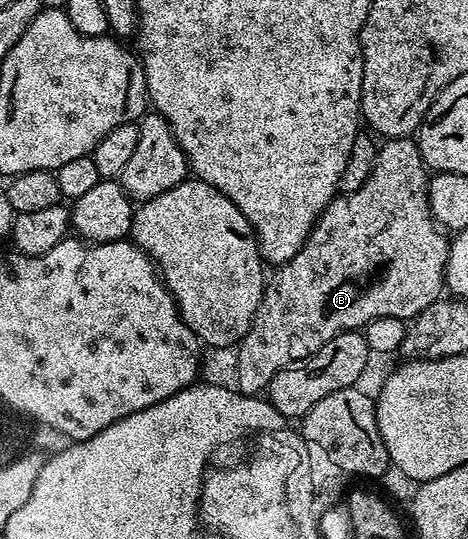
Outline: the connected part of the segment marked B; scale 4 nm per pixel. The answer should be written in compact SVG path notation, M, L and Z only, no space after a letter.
M412 138L404 139L385 139L378 146L375 165L371 169L371 177L359 185L359 189L350 195L338 194L326 205L325 211L319 218L317 224L313 226L313 231L307 237L305 244L291 257L291 261L280 264L277 271L268 276L263 301L251 321L251 329L241 339L239 346L236 348L238 357L238 375L236 390L242 395L260 396L268 388L271 377L275 377L277 371L282 371L285 367L294 366L293 351L305 350L305 353L318 351L331 337L335 337L344 331L356 331L365 328L375 317L399 317L406 321L414 319L427 305L431 305L435 300L442 298L443 288L445 287L445 266L449 256L450 236L442 228L438 227L433 219L433 214L429 208L429 177L430 172L425 166L423 157L419 153L416 142Z

